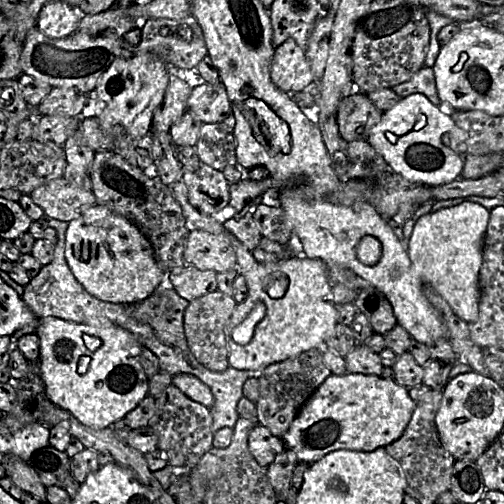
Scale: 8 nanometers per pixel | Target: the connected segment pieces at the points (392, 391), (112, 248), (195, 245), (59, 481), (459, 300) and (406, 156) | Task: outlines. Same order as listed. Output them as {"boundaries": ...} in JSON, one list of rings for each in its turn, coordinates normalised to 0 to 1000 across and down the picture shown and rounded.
{"boundaries":[[[[708,740],[657,742],[597,808],[560,871],[567,889],[585,897],[593,919],[617,921],[669,893],[736,897],[752,887],[766,887],[796,867],[825,804],[810,782],[810,770],[782,752]]],[[[190,403],[135,440],[129,512],[149,552],[175,581],[230,603],[262,603],[290,593],[329,552],[300,482],[278,454],[252,433]]],[[[401,456],[375,460],[363,510],[369,524],[395,536],[435,542],[468,530],[466,500],[450,470]]],[[[99,883],[67,895],[58,909],[56,921],[71,937],[89,966],[115,964],[125,968],[131,946],[141,938],[139,909],[129,897],[117,895]]],[[[921,399],[831,431],[812,474],[810,502],[827,548],[839,563],[855,565],[927,641],[948,633],[950,542],[970,433],[970,417],[944,401]]],[[[821,185],[796,194],[782,212],[760,222],[754,242],[736,256],[728,282],[762,313],[778,341],[796,347],[819,365],[869,369],[915,351],[921,333],[921,310],[903,304],[877,282],[881,266],[889,266],[889,276],[899,276],[903,286],[927,278],[925,262],[903,246],[895,230],[859,208],[843,188]]]]}

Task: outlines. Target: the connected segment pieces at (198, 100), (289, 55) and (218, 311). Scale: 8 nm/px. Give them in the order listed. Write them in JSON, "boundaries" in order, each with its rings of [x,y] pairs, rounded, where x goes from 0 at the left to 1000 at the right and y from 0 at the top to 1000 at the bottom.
{"boundaries":[[[[399,163],[381,175],[371,200],[377,220],[401,244],[433,244],[460,226],[460,212],[448,177],[438,163]]],[[[579,75],[544,97],[536,147],[544,167],[567,185],[621,173],[621,149],[607,105]]],[[[427,575],[379,595],[365,617],[363,649],[373,687],[391,716],[419,736],[440,738],[454,728],[444,651],[468,603],[460,587]]]]}

